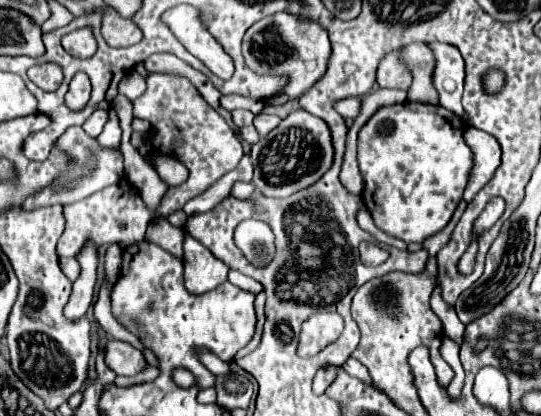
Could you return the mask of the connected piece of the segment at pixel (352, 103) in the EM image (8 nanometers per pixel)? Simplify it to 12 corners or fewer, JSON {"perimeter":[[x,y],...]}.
{"perimeter":[[360,98],[334,102],[344,118],[356,118]]}

